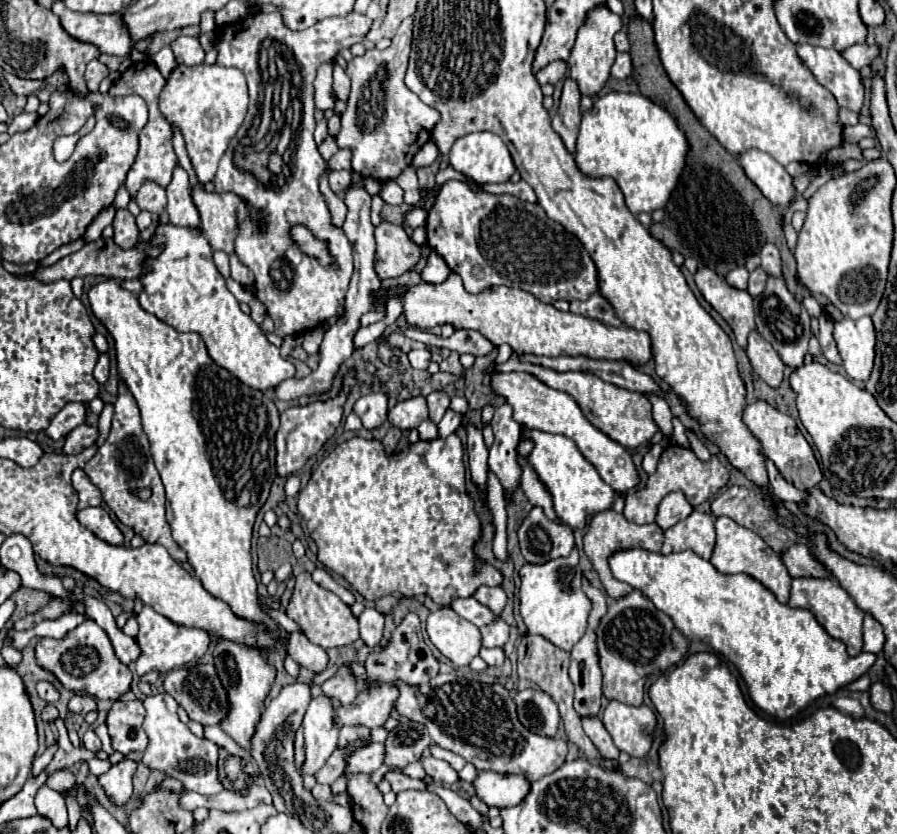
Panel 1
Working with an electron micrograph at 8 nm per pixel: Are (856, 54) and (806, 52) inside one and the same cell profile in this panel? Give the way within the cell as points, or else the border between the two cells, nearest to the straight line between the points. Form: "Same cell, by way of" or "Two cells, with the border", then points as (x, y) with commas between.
Two cells, with the border (841, 52), (841, 55), (845, 58), (845, 61), (847, 61), (847, 63), (849, 63), (851, 67), (854, 67), (856, 70), (859, 70)

